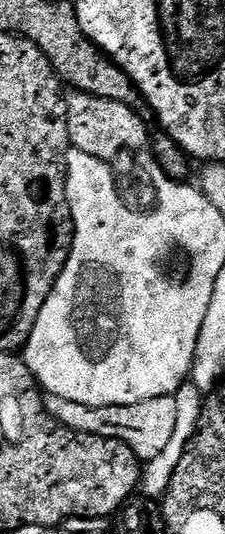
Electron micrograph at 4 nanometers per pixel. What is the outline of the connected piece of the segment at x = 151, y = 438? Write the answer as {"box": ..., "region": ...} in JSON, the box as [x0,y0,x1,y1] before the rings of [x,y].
{"box":[45,394,177,460],"region":[[[47,394],[45,401],[47,411],[65,428],[75,430],[78,434],[101,436],[105,440],[121,440],[121,444],[129,444],[129,448],[133,448],[133,452],[141,460],[150,460],[160,455],[176,431],[177,400],[173,396],[141,400],[141,404],[121,404],[105,408],[73,404],[73,400],[61,400],[52,394]]]}

